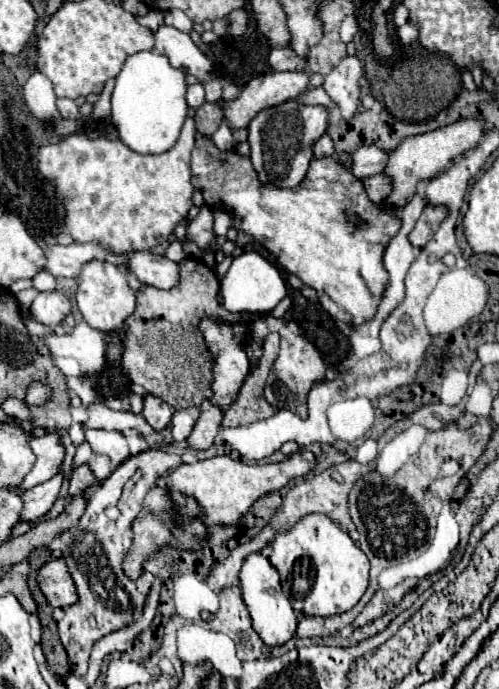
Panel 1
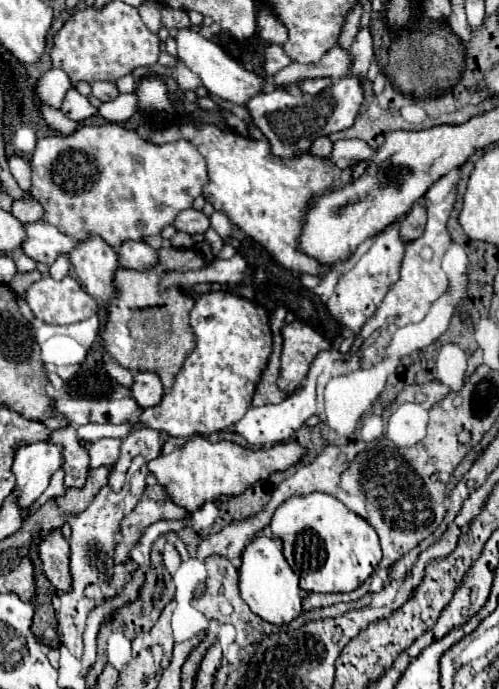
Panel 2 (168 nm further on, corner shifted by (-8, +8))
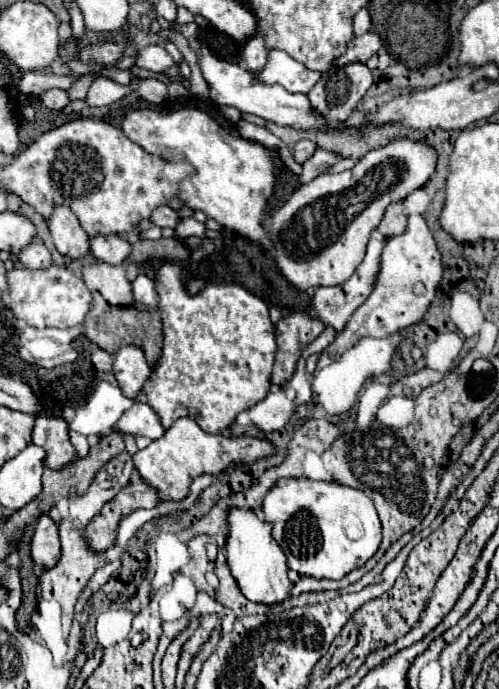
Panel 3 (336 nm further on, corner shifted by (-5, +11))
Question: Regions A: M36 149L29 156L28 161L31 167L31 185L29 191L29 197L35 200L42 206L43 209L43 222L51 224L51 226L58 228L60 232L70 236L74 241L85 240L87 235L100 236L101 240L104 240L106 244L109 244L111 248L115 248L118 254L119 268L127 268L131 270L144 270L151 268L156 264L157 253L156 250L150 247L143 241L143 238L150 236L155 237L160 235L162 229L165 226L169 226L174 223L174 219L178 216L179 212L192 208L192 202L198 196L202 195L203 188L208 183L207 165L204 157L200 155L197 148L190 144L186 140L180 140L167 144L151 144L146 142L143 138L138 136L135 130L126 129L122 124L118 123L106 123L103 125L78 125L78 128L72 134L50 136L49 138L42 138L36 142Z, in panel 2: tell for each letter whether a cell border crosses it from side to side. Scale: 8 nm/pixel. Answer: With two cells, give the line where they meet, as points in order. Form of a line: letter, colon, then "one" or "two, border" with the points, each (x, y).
A: two, border (142, 240), (126, 239), (115, 249)

